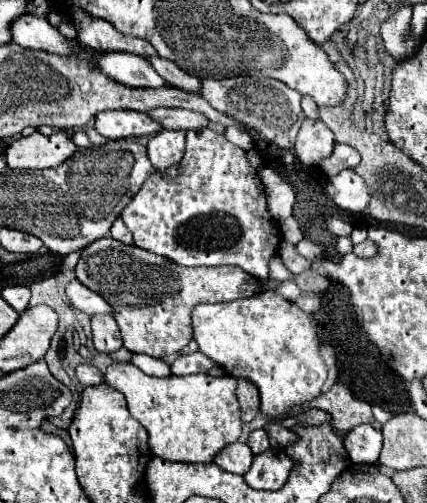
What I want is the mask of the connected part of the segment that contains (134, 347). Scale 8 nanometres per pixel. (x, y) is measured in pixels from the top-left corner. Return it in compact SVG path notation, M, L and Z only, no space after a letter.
M102 238L84 248L80 262L74 268L76 278L96 294L100 294L114 312L114 320L118 322L122 344L134 354L146 354L152 358L164 358L170 354L178 354L192 338L192 310L198 304L206 302L230 302L238 298L250 298L260 294L262 282L238 266L216 266L216 268L182 268L164 256L156 256L138 246L126 246L112 238Z

